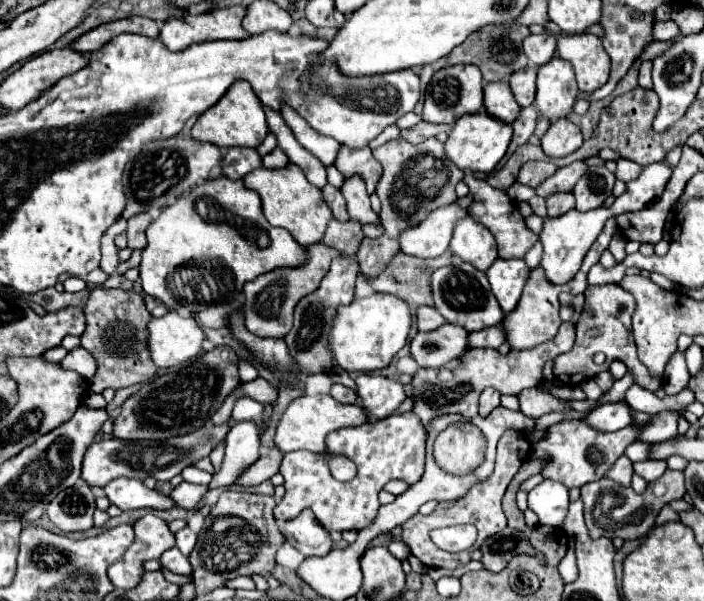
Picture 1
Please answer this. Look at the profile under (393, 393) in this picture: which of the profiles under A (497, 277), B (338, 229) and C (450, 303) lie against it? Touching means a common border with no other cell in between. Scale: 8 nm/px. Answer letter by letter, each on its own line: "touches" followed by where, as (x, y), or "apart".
A: apart
B: apart
C: apart

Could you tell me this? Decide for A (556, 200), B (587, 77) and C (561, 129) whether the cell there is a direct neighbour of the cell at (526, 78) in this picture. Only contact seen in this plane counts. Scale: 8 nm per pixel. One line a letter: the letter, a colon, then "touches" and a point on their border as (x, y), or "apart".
A: apart
B: apart
C: apart

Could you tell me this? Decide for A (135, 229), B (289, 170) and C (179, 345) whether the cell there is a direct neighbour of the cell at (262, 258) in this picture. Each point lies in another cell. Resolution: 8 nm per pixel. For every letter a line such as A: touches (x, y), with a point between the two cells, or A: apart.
A: touches (146, 237)
B: touches (266, 217)
C: touches (183, 313)

